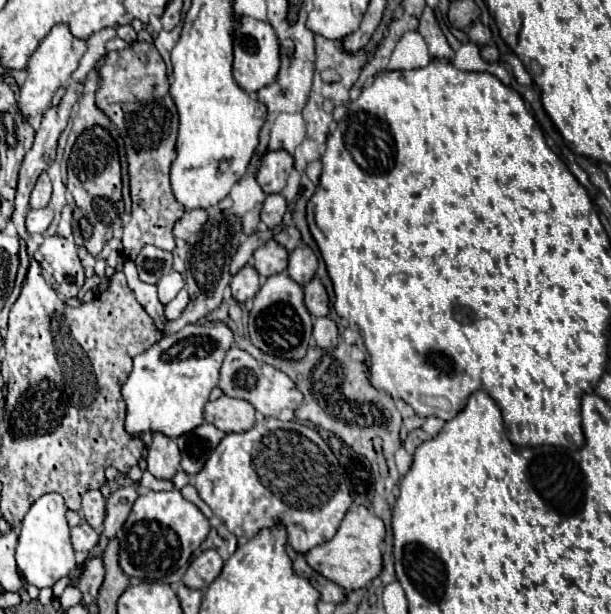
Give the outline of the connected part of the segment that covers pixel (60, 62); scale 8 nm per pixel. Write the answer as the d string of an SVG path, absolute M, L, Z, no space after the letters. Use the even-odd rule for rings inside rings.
M58 24L58 26L54 26L50 30L50 34L40 42L40 46L36 48L36 52L30 56L28 66L26 66L26 72L28 72L26 74L26 82L20 88L18 108L20 108L20 114L26 120L34 118L36 114L42 114L50 106L54 92L60 86L68 84L70 74L78 68L78 62L84 56L84 52L86 52L86 42L74 38L70 34L70 30L68 30L66 24Z

